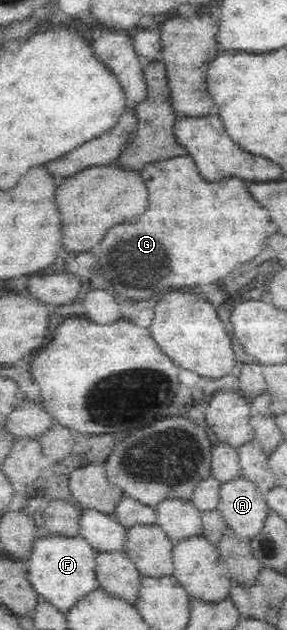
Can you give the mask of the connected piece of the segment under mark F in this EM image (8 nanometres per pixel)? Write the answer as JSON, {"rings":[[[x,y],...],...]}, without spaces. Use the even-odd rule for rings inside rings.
{"rings":[[[47,534],[36,536],[28,558],[24,561],[27,580],[41,600],[48,601],[58,612],[64,614],[81,596],[98,588],[93,573],[94,550],[85,538]]]}

